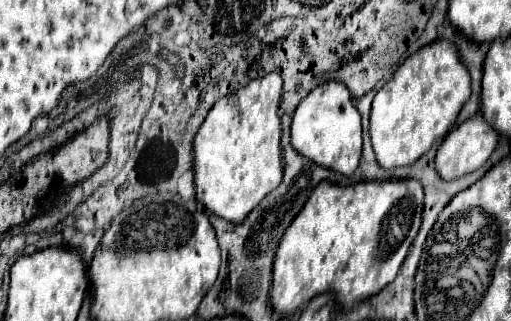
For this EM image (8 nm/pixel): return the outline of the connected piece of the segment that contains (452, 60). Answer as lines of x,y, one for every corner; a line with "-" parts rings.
435,40
409,56
373,98
371,142
379,166
397,168
421,158
437,138
453,128
469,96
471,76
453,42

